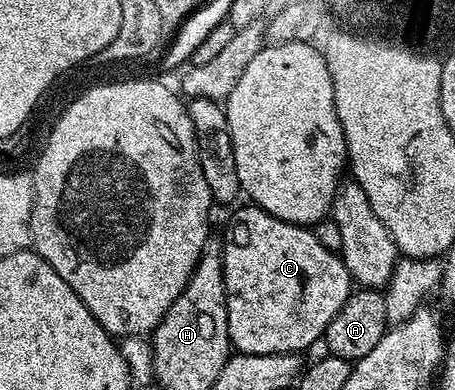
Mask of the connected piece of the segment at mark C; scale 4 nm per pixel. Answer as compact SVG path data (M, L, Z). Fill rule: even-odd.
M256 205L244 206L238 206L236 208L238 211L230 217L229 224L225 227L225 235L223 234L223 250L221 252L223 269L225 270L227 329L229 330L229 341L232 350L243 355L274 355L275 353L292 355L294 353L305 353L305 350L316 339L318 342L324 336L331 317L335 317L335 313L339 313L339 309L343 309L347 297L351 294L351 280L345 268L345 262L343 262L338 252L331 249L323 249L323 245L319 245L319 241L315 238L309 227L300 227L294 223L279 221L274 215L267 213L264 209Z

